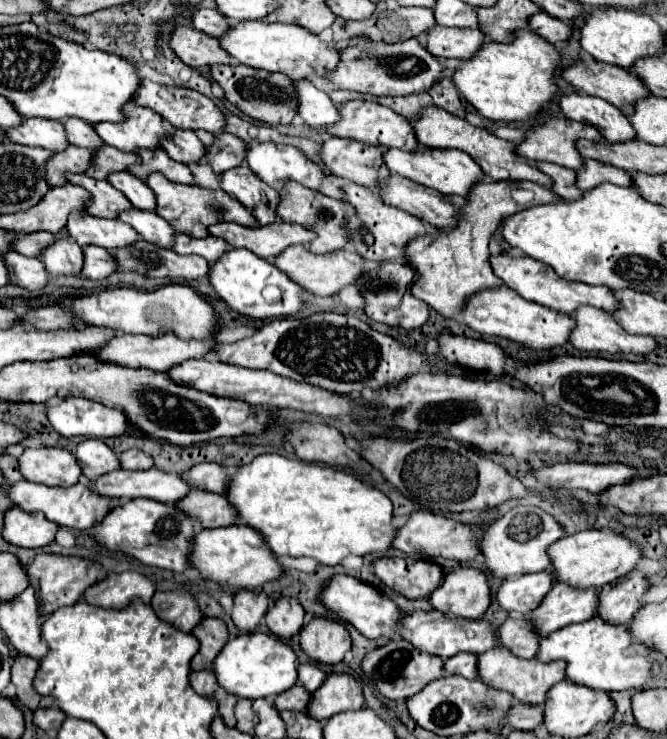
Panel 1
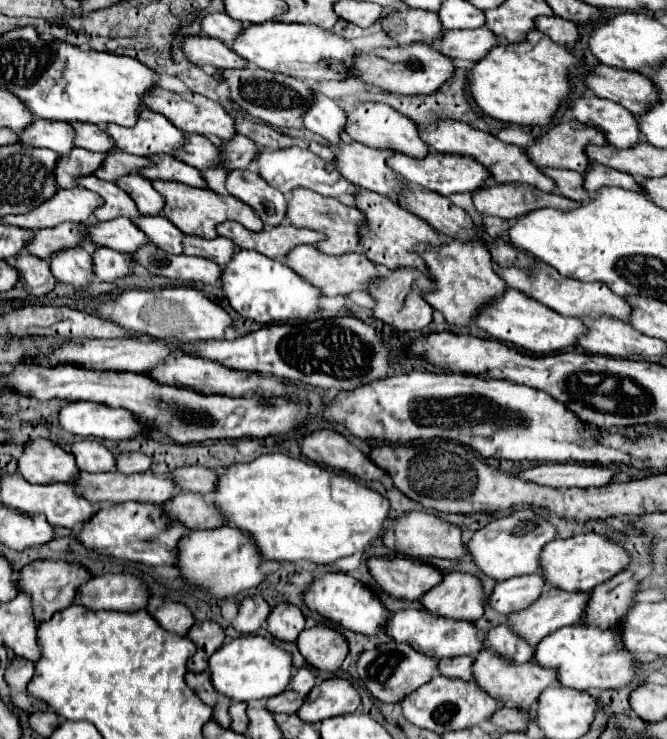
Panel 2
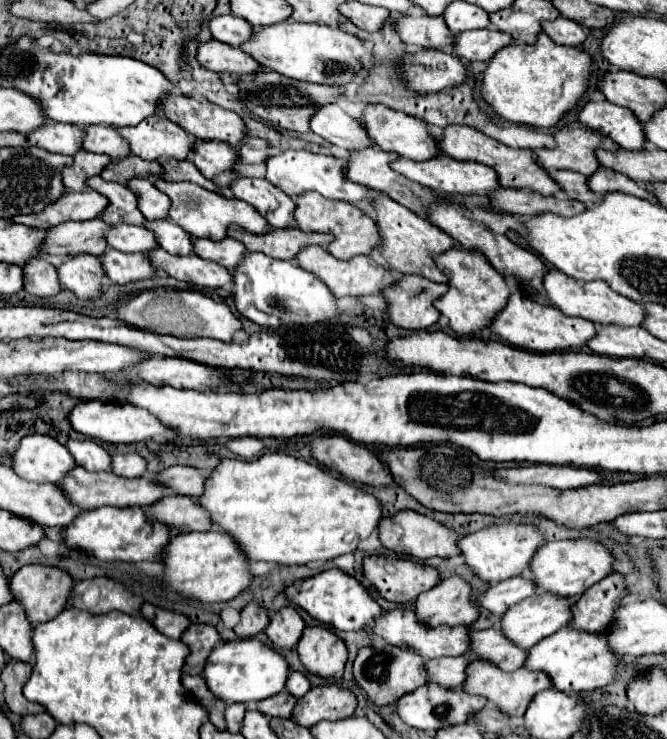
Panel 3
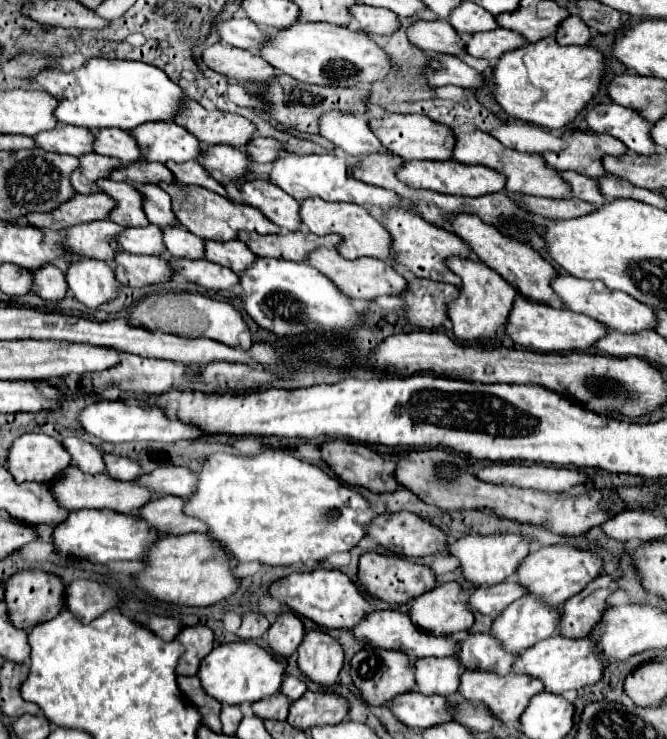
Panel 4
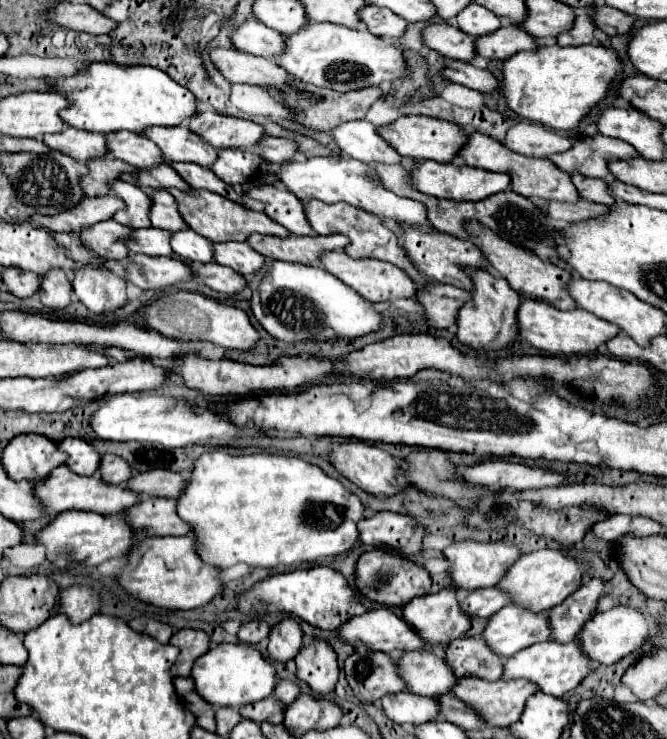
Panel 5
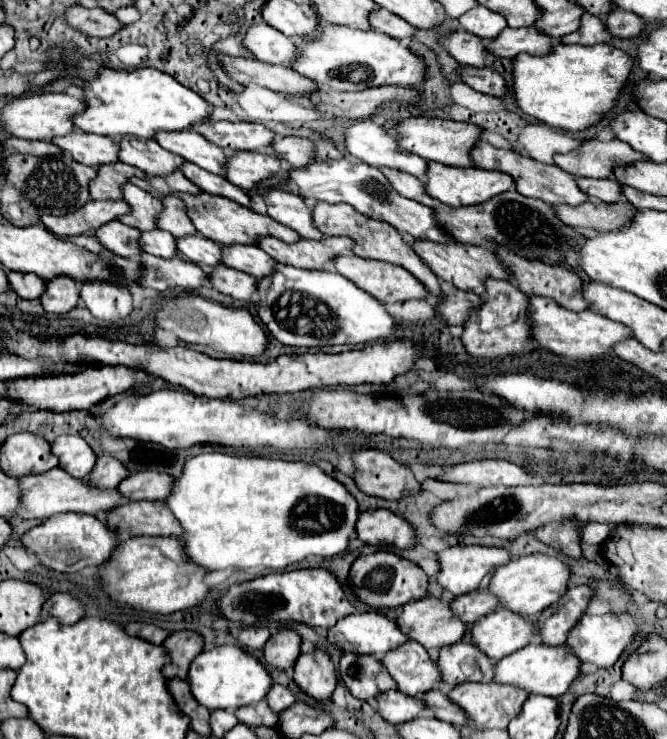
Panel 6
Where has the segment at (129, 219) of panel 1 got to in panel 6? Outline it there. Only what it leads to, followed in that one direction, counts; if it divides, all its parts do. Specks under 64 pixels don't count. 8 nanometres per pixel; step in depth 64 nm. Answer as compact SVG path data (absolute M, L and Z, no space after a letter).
M192 234L192 236L184 236L176 240L176 248L178 252L194 264L206 264L206 266L218 266L220 264L220 244L200 236L200 234Z

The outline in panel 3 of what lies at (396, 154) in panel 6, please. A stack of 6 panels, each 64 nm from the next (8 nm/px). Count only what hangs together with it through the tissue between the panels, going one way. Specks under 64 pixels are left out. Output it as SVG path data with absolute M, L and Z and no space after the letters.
M326 104L310 118L310 130L334 146L352 150L372 146L360 122L350 118L338 104Z

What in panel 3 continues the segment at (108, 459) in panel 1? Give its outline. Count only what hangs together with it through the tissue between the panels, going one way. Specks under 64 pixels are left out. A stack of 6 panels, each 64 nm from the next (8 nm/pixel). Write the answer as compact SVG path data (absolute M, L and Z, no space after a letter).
M70 440L66 446L74 456L76 464L86 468L88 472L102 472L102 470L110 470L112 466L110 454L94 440Z

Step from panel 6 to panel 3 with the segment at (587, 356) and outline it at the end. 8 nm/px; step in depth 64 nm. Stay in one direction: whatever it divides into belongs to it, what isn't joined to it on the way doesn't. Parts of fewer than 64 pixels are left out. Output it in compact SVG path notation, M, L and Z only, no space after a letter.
M514 290L494 320L490 322L490 332L500 336L502 340L510 342L516 348L534 350L534 352L560 352L568 348L580 348L586 340L590 340L594 332L594 324L584 318L572 318L564 316L558 308L552 308L548 304L542 304L534 298L530 298L524 290Z

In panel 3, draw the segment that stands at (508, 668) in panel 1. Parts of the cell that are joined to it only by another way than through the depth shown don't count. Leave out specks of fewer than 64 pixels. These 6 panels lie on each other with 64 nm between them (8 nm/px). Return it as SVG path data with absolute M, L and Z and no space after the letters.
M476 658L474 662L470 662L468 680L464 682L464 688L468 688L468 692L488 698L492 704L496 704L508 716L522 716L526 712L526 708L530 706L532 698L550 686L552 686L552 682L550 682L550 676L546 676L546 672L532 672L526 666L514 670L514 672L502 672L500 668L496 668L496 664L490 664L488 660L482 660L482 658Z

